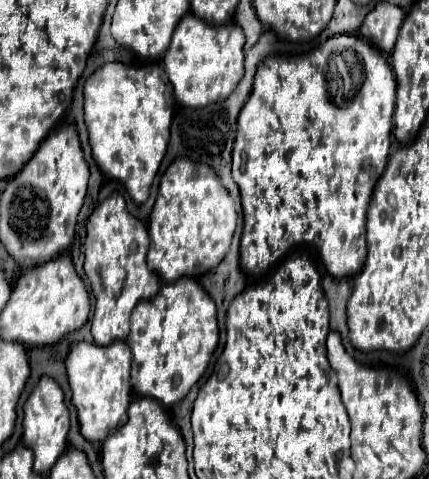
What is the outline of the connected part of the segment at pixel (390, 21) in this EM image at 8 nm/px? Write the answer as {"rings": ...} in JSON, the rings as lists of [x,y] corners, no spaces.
{"rings":[[[379,1],[375,9],[365,17],[359,35],[377,45],[383,53],[389,53],[395,45],[399,27],[405,19],[405,11],[393,3]]]}

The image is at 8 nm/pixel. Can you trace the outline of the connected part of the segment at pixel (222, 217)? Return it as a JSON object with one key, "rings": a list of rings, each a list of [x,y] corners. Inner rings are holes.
{"rings":[[[175,159],[159,183],[159,193],[155,207],[149,215],[149,251],[147,251],[147,265],[149,269],[157,271],[161,281],[171,283],[179,277],[201,277],[205,271],[217,267],[229,251],[231,237],[237,223],[237,211],[231,193],[223,187],[219,175],[211,171],[211,167],[203,167],[203,163],[195,163],[191,159]]]}

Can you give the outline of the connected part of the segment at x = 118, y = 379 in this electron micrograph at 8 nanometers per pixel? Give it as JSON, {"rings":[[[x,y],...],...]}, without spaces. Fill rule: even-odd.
{"rings":[[[115,341],[107,347],[95,343],[75,343],[65,359],[67,379],[73,393],[73,405],[79,413],[81,435],[87,441],[103,441],[117,425],[123,425],[127,419],[127,407],[131,405],[133,391],[129,383],[131,367],[131,349],[125,341]]]}

